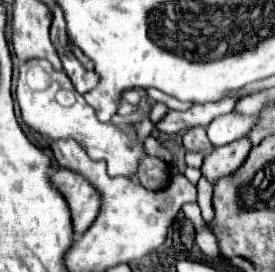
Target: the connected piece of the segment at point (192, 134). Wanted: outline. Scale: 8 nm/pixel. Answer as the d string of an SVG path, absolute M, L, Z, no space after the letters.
M190 128L184 132L184 148L188 152L210 152L214 146L210 144L204 128Z

